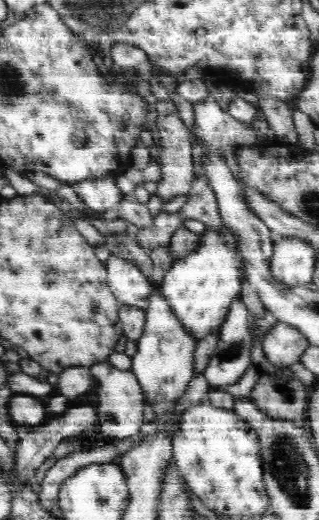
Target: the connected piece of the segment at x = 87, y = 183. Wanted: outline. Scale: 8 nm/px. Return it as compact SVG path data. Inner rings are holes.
M110 174L100 179L83 180L72 184L72 188L88 208L102 214L105 210L117 207L123 199L116 178L117 174Z

